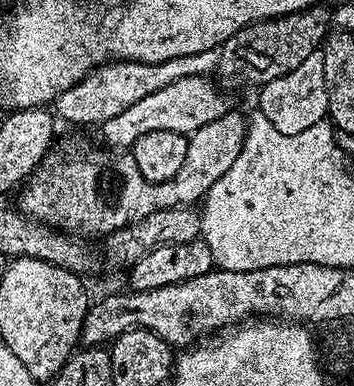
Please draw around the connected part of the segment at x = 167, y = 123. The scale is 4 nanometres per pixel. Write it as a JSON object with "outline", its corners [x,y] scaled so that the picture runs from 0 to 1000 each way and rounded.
{"outline":[[[579,192],[506,202],[460,223],[460,233],[438,233],[438,244],[393,254],[393,264],[376,267],[362,285],[347,285],[347,295],[282,324],[280,342],[299,363],[294,370],[319,389],[364,389],[373,386],[381,358],[424,337],[494,337],[494,347],[531,352],[537,342],[562,337],[562,326],[585,326],[585,316],[607,316],[607,306],[638,301],[653,288],[653,269],[590,205]]]}

